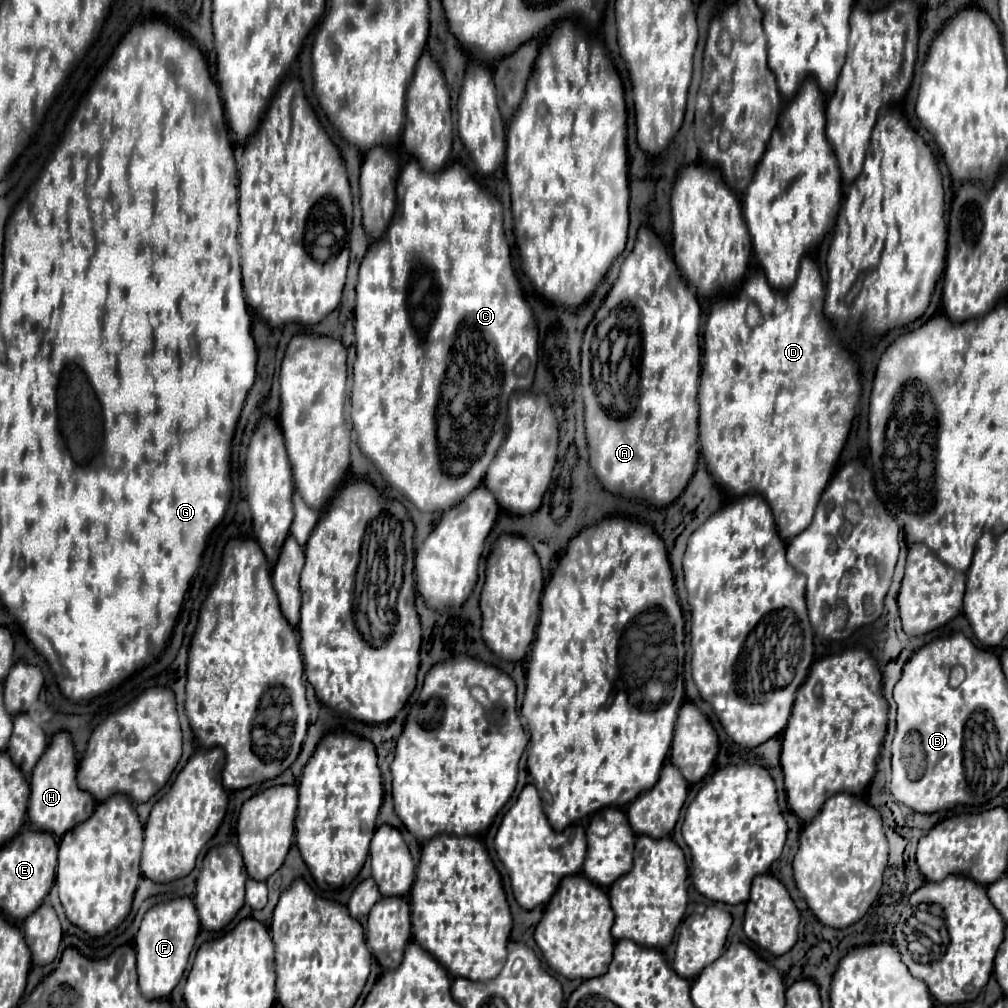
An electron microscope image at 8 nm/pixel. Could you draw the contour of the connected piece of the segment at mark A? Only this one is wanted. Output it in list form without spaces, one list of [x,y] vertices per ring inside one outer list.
[[[642,226],[638,230],[638,238],[636,238],[636,244],[634,244],[634,250],[628,254],[628,258],[622,262],[622,268],[620,268],[620,274],[614,282],[614,286],[610,288],[608,296],[604,298],[604,302],[600,304],[598,308],[598,316],[596,320],[592,322],[592,330],[588,330],[588,334],[584,334],[584,338],[590,338],[594,336],[596,332],[596,326],[606,318],[610,316],[612,310],[616,310],[618,306],[622,304],[628,304],[634,306],[638,310],[638,318],[640,318],[640,340],[642,340],[642,364],[640,364],[640,382],[638,382],[638,408],[634,408],[634,412],[630,412],[630,416],[624,416],[622,420],[618,420],[616,416],[606,416],[606,412],[602,412],[602,408],[598,408],[596,404],[596,396],[594,392],[590,390],[590,384],[588,380],[584,380],[584,418],[586,418],[586,438],[588,438],[588,450],[590,450],[590,466],[592,470],[596,472],[598,480],[604,484],[604,488],[612,494],[622,494],[624,498],[638,498],[638,500],[644,500],[652,506],[668,506],[672,504],[680,492],[686,488],[688,480],[692,478],[694,470],[696,470],[696,462],[698,462],[698,456],[700,456],[700,442],[698,442],[698,376],[700,376],[700,304],[690,288],[690,284],[686,284],[686,280],[682,280],[682,274],[678,272],[678,266],[674,264],[672,256],[668,254],[662,238],[652,230],[652,228],[646,228]]]

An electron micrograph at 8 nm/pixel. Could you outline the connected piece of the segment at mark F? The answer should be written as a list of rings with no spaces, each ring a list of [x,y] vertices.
[[[190,896],[174,898],[170,902],[154,904],[144,914],[140,930],[136,934],[134,946],[138,956],[138,978],[140,990],[146,998],[168,998],[172,988],[178,984],[182,972],[186,970],[188,956],[194,948],[198,936],[198,912]]]

